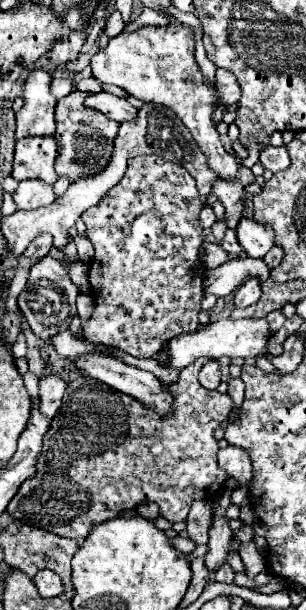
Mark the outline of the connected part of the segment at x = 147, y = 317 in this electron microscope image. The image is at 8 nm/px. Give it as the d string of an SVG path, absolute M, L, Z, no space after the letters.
M136 156L128 160L128 170L122 180L112 186L94 208L84 212L86 236L96 250L88 272L96 306L92 318L84 322L84 336L90 342L120 348L136 358L152 358L160 352L168 336L192 332L192 328L200 326L198 314L204 296L200 246L204 236L198 214L204 204L198 196L194 178L180 164L166 162L160 156Z

